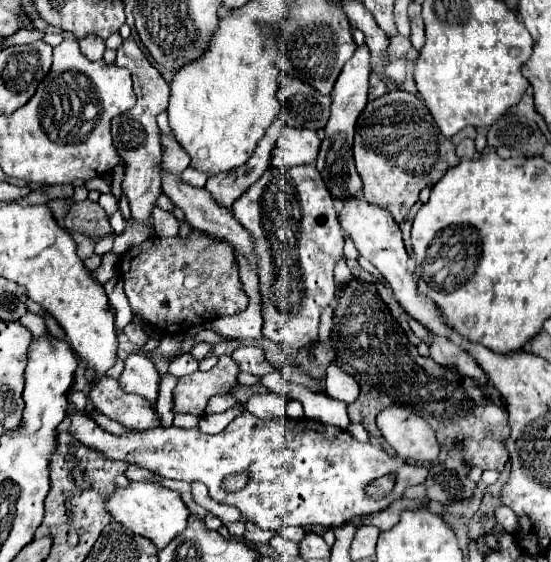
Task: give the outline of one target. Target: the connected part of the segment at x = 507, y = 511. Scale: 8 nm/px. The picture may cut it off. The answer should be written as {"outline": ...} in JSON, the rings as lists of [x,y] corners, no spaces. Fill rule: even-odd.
{"outline":[[[502,505],[494,512],[497,522],[510,534],[515,534],[518,526],[516,514],[508,506]]]}

